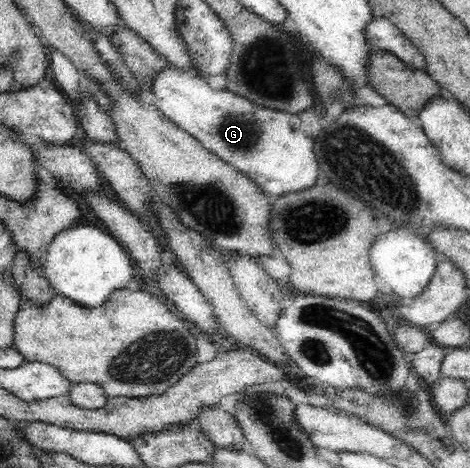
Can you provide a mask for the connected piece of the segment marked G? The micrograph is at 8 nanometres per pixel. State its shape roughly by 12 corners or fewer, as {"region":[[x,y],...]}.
{"region":[[181,69],[150,101],[261,191],[319,175],[298,114]]}

